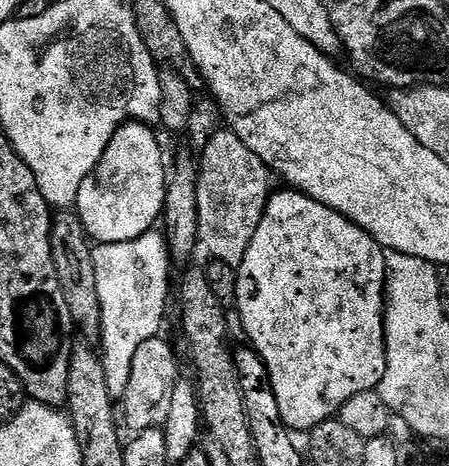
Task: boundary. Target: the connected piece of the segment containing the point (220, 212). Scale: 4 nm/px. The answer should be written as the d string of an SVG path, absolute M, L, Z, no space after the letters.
M220 130L206 141L199 158L197 233L200 246L206 247L213 259L238 268L247 253L247 245L251 245L251 237L255 237L255 229L259 229L259 221L263 221L265 206L269 204L271 172L262 159L255 157L255 153L239 141L236 133Z

